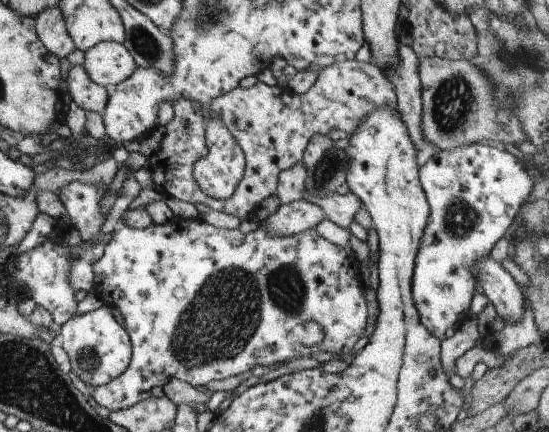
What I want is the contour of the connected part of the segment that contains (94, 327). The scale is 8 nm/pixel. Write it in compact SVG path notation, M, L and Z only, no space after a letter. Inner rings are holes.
M108 305L84 315L72 316L58 328L57 332L58 341L68 354L71 370L86 385L92 385L95 389L120 377L131 362L133 350L131 339L128 332L116 322Z

